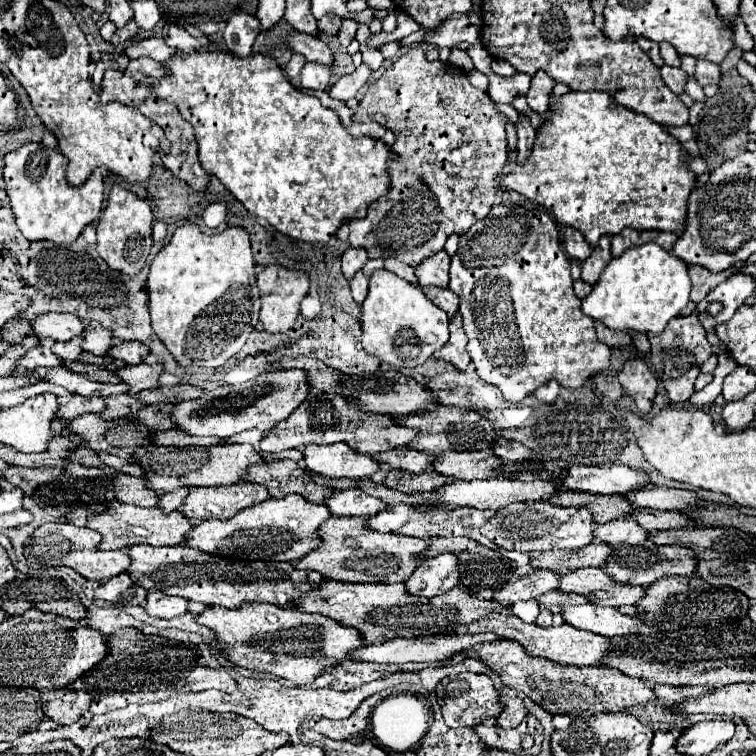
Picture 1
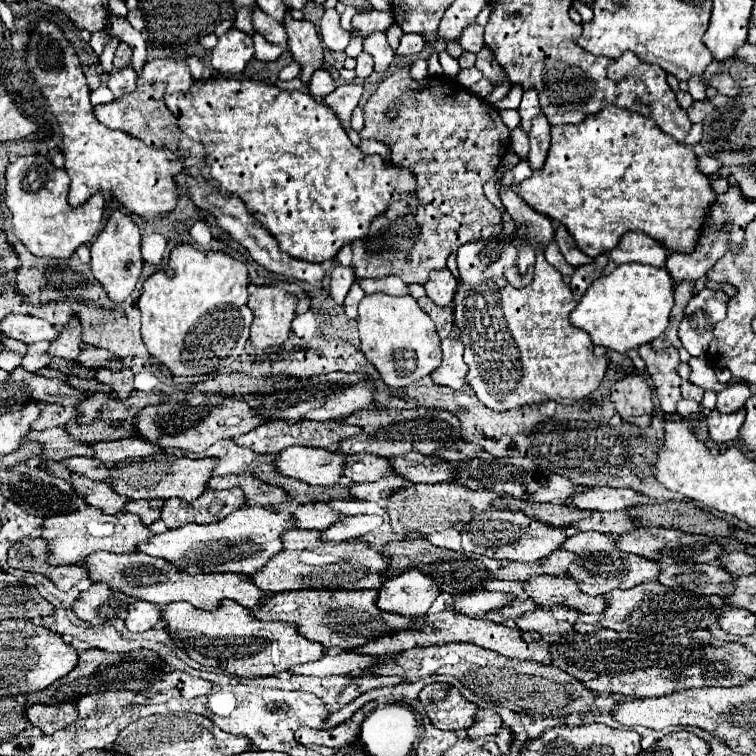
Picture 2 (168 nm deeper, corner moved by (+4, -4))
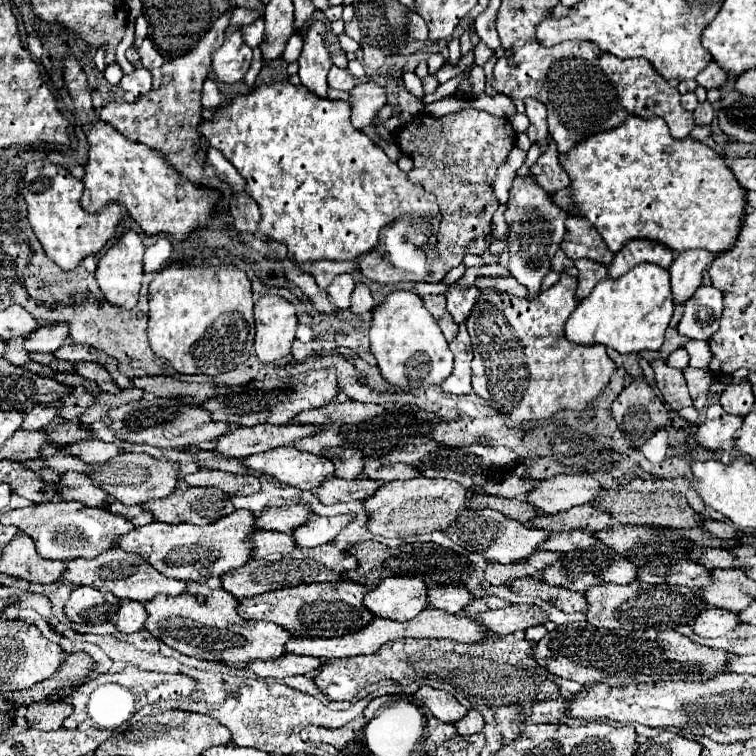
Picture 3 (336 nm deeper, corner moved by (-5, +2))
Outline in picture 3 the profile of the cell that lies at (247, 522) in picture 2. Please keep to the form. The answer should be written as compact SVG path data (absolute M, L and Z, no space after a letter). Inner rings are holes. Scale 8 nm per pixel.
M236 510L234 514L220 518L218 522L206 526L194 524L162 524L150 522L146 526L134 528L130 534L118 538L114 544L126 552L142 556L150 566L160 570L160 574L176 580L196 580L206 582L208 578L224 576L226 572L246 564L252 554L250 542L246 538L254 532L254 514L248 510Z

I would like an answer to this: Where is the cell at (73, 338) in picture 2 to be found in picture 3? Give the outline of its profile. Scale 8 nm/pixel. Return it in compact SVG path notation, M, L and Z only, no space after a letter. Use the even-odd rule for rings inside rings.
M40 322L38 330L26 336L24 348L28 352L54 352L66 340L68 340L68 324Z

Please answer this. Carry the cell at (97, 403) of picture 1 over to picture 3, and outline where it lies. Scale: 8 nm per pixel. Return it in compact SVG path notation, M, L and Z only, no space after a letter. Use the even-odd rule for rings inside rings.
M58 402L54 404L46 404L46 406L32 406L26 412L26 418L22 422L24 430L42 430L44 426L48 426L54 418L58 416Z

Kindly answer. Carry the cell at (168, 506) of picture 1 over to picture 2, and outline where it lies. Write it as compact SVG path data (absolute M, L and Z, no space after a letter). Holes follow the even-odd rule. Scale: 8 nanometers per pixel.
M129 500L129 504L125 504L125 512L131 514L139 514L143 524L153 524L159 520L161 516L161 504L165 504L165 500Z

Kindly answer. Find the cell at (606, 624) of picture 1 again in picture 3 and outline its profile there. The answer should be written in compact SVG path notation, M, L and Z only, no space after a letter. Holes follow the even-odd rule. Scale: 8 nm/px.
M536 604L506 606L502 610L486 610L476 614L474 620L486 628L488 634L504 636L516 630L526 630L530 626L540 626L546 622L546 614Z

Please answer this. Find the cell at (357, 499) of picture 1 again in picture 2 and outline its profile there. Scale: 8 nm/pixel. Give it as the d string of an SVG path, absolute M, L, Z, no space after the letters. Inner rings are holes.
M309 502L299 506L299 510L293 514L297 528L313 528L313 530L325 530L333 524L337 524L343 514L335 512L325 502Z

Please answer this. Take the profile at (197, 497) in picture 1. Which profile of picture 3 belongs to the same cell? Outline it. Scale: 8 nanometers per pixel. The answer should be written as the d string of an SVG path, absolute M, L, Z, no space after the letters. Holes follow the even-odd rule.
M186 488L176 490L160 500L142 504L158 522L166 524L210 524L234 512L230 498L218 488Z

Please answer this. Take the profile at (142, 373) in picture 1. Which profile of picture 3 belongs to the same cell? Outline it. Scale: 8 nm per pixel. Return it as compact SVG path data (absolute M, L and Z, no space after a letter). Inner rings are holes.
M78 362L78 364L74 364L74 372L84 376L86 380L96 382L102 392L108 392L108 394L118 394L120 392L120 388L110 380L110 374L94 362Z

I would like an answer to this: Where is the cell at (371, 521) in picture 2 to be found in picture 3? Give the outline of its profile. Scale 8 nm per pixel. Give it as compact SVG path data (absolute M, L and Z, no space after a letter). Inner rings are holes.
M312 516L310 522L298 526L298 530L292 532L294 544L300 548L314 548L314 546L328 544L348 522L350 516L332 516L332 518Z

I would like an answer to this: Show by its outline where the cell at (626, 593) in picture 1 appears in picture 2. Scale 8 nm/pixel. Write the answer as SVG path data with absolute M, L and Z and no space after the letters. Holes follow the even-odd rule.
M537 576L525 582L525 590L543 608L565 604L585 614L605 612L605 596L589 596L581 592L571 576Z

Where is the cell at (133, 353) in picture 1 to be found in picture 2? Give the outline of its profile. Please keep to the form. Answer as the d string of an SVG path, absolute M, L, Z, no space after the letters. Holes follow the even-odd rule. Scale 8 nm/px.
M85 348L77 362L81 362L87 368L109 368L109 370L121 370L123 362L117 358L113 352L103 350L103 348Z

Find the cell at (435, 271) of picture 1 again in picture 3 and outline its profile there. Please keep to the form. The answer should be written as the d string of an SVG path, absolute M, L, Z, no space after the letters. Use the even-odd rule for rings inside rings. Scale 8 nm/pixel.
M452 286L450 288L450 292L446 294L446 300L448 300L448 312L452 314L456 324L462 324L468 320L474 304L478 302L478 296L480 296L480 292L474 286L470 286L470 288Z

